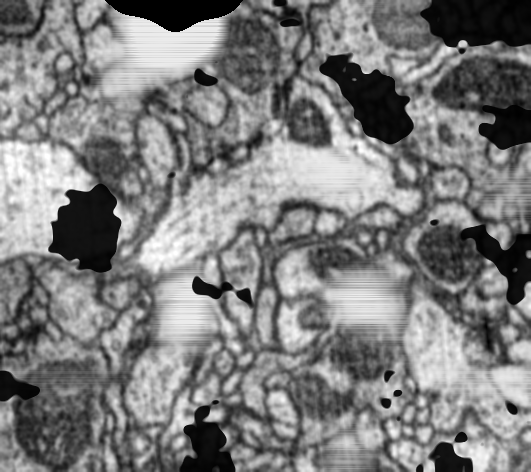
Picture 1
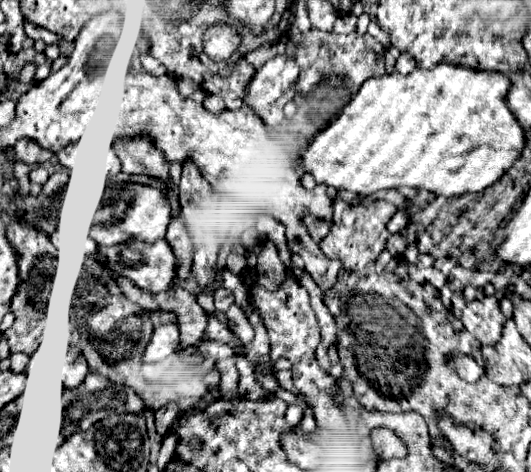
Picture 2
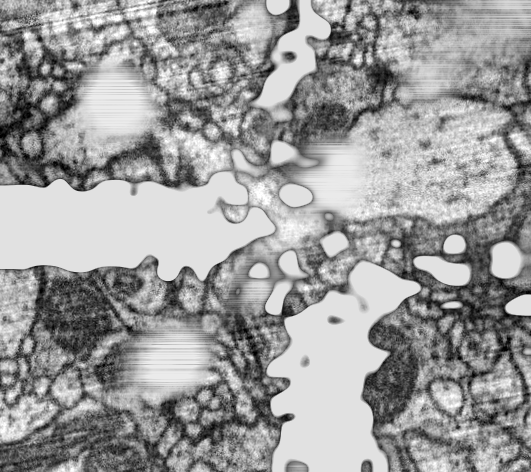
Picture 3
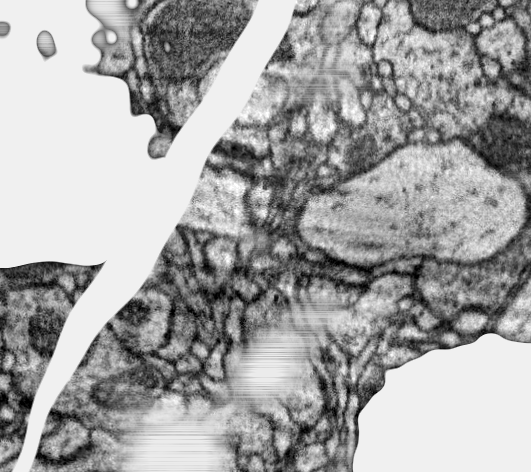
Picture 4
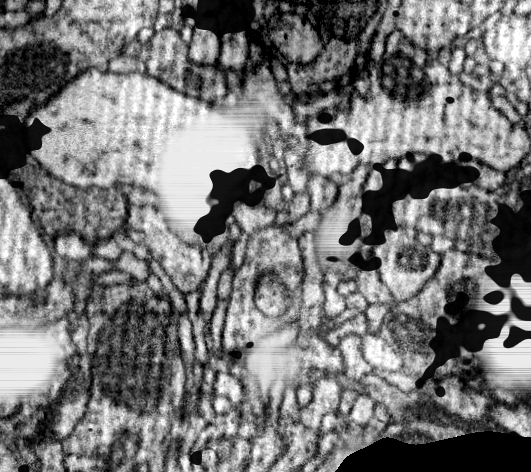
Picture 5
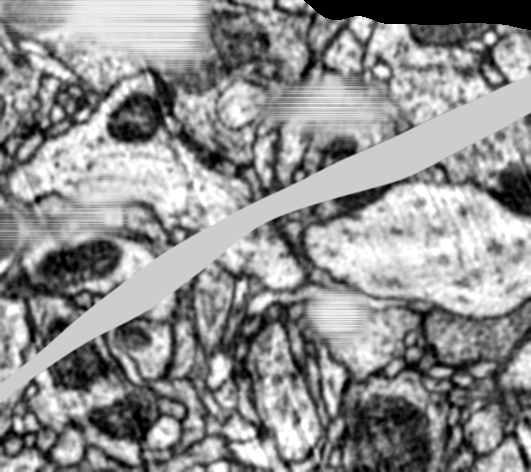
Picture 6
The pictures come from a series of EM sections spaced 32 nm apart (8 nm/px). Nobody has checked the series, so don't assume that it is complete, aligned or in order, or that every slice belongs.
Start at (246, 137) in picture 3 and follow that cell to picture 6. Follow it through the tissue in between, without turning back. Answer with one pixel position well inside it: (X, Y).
(294, 138)

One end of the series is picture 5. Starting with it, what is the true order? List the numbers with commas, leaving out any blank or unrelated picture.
5, 4, 6, 1, 2, 3

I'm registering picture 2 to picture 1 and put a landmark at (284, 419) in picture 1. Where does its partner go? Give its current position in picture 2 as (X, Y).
(154, 358)

